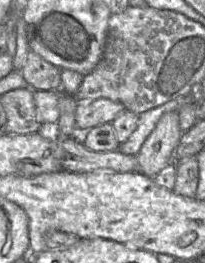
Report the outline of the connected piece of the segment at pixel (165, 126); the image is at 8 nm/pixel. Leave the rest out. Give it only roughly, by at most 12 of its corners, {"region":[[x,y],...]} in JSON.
{"region":[[179,112],[163,114],[136,154],[137,171],[154,178],[173,161]]}

